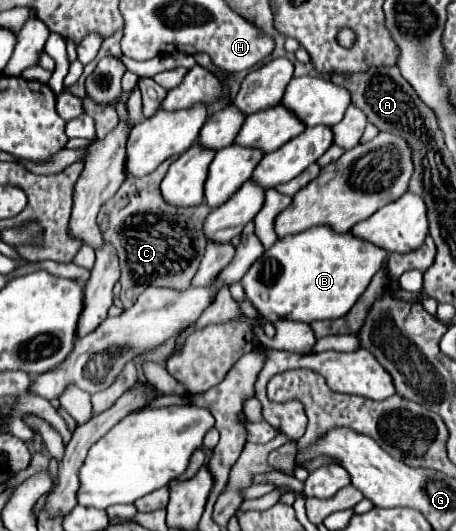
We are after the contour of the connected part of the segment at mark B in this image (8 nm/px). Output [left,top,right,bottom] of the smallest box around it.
[241,227,387,323]

